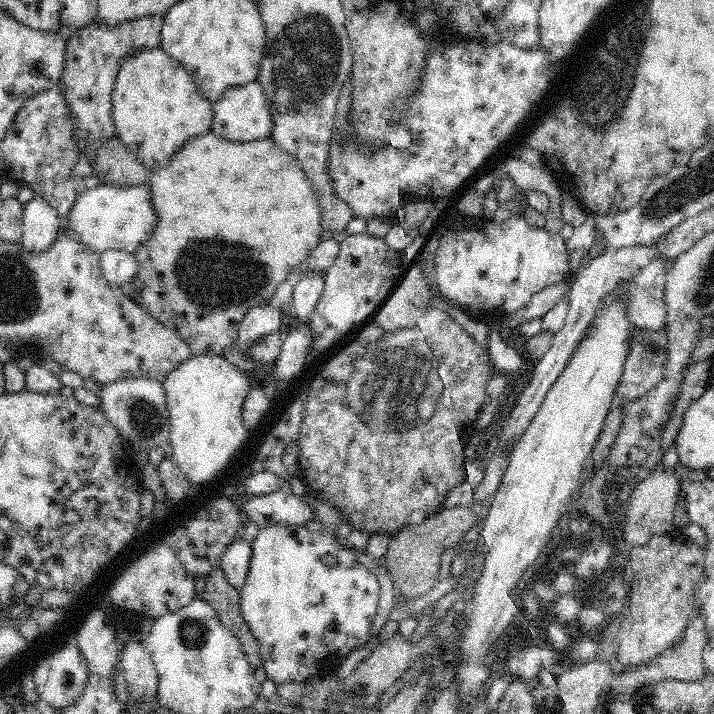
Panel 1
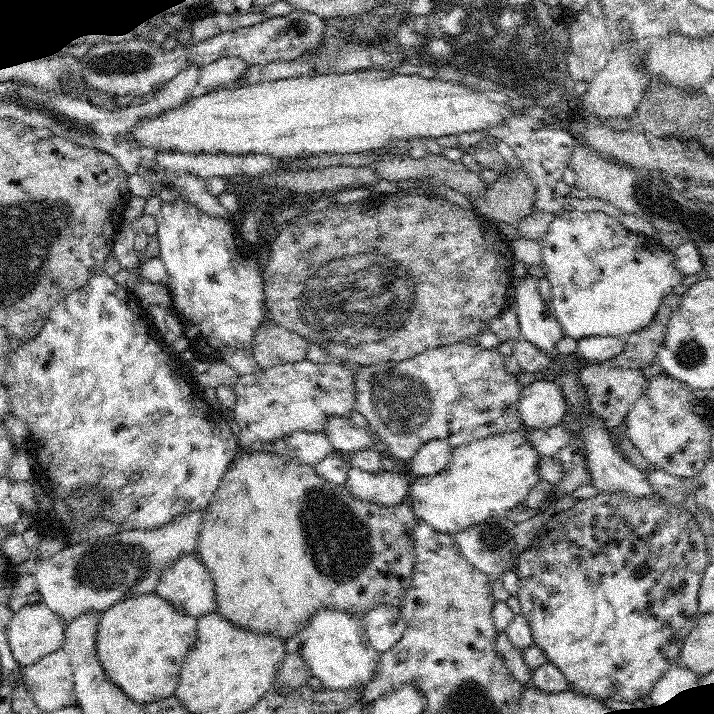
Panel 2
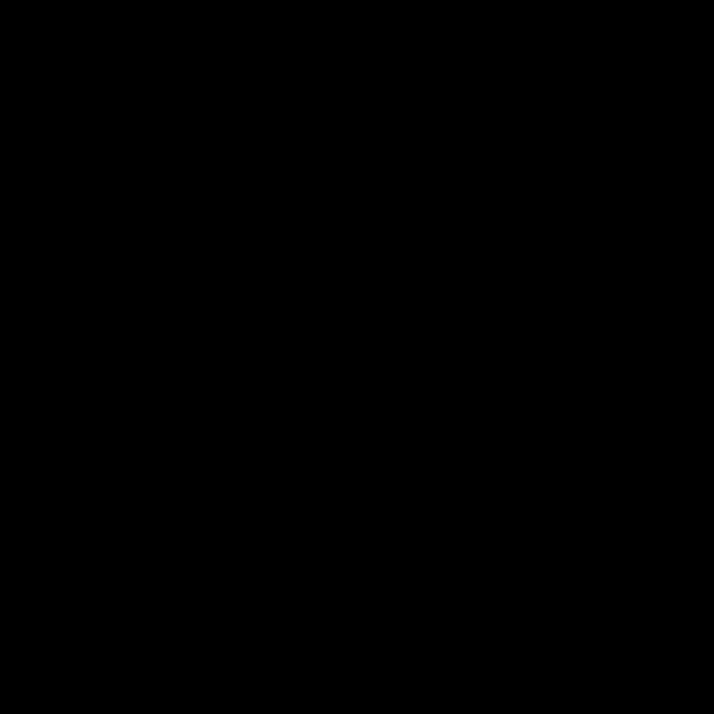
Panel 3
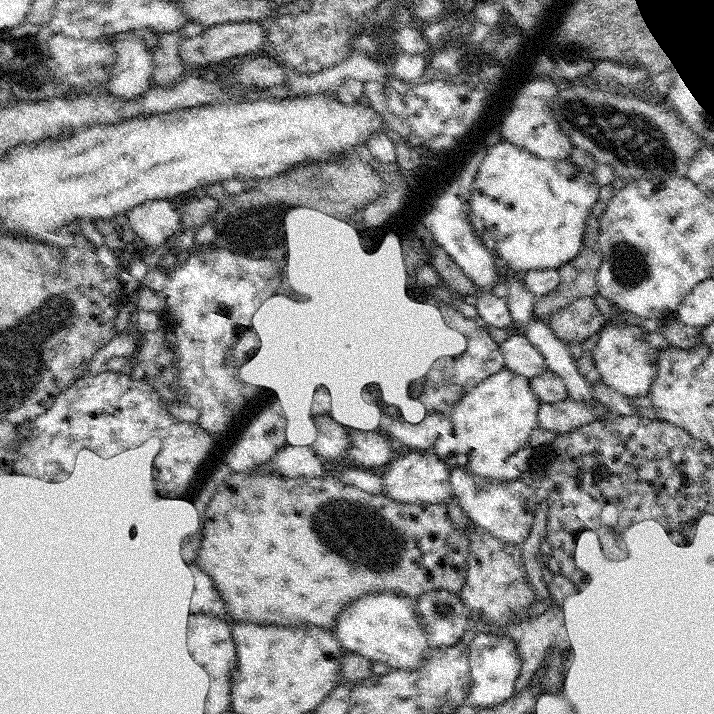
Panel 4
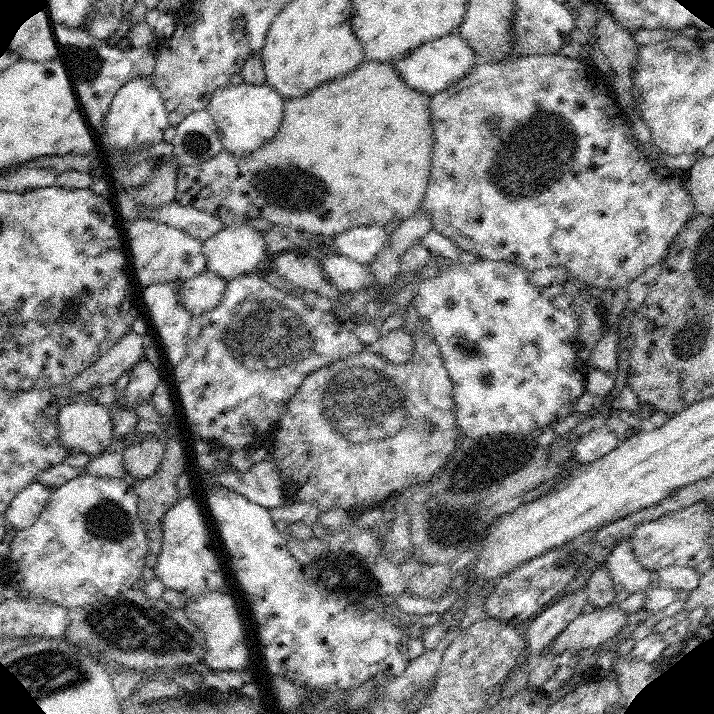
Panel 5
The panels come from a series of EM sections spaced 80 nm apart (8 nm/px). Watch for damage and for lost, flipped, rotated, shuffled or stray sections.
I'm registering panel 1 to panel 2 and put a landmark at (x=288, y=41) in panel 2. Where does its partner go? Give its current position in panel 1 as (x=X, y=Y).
(x=640, y=437)

